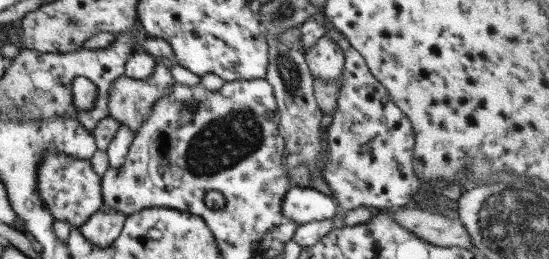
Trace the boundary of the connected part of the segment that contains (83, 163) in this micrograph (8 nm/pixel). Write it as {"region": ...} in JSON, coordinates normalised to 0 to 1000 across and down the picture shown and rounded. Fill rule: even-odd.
{"region":[[[86,579],[67,656],[71,753],[102,853],[148,876],[188,792],[186,683],[169,664],[164,618],[133,618],[100,579]]]}

